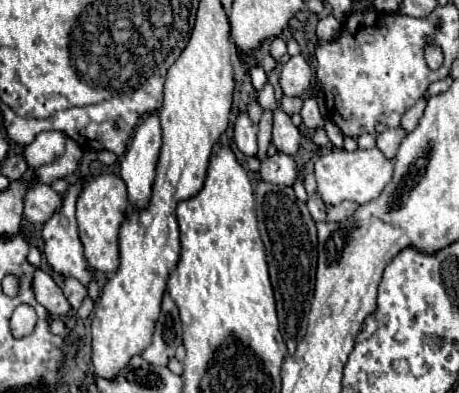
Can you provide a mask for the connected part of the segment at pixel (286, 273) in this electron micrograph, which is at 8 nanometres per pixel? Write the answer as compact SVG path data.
M261 181L255 191L255 211L259 221L261 239L267 251L267 265L271 275L271 285L277 301L279 331L285 337L289 355L295 353L297 343L305 337L309 305L313 299L315 287L315 269L317 269L317 231L311 213L305 203L299 203L293 187L271 185Z

